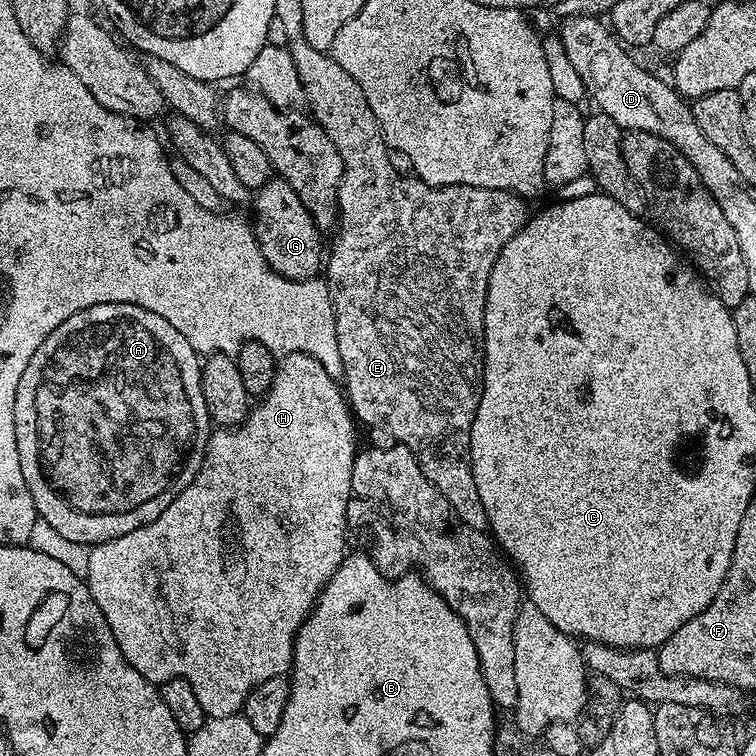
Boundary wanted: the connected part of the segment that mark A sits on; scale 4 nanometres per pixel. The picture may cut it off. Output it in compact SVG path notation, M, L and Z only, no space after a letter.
M95 304L66 318L66 322L62 322L62 326L58 326L58 330L54 330L50 338L42 342L42 346L38 346L34 358L30 358L30 366L26 366L14 398L14 434L18 438L18 458L22 462L22 478L26 478L30 498L34 498L37 517L50 522L50 526L54 526L58 534L70 538L70 542L85 546L105 544L157 520L162 510L166 510L166 506L180 493L180 489L196 477L204 461L204 447L210 435L210 417L206 398L202 398L201 367L201 357L192 349L190 342L178 334L178 330L174 330L166 318L158 318L158 314L142 310L142 306Z

